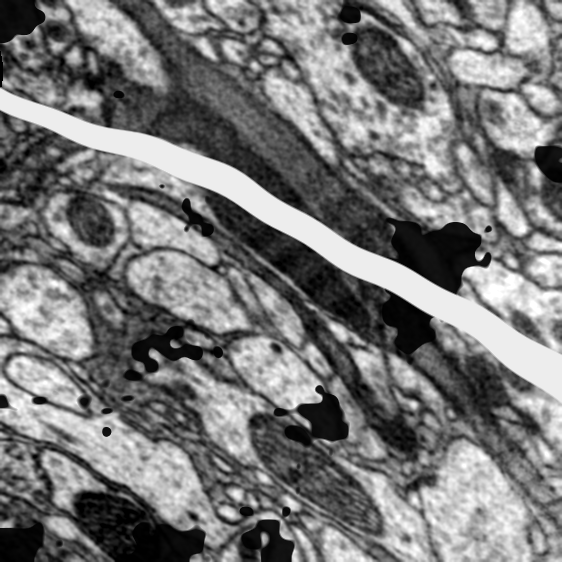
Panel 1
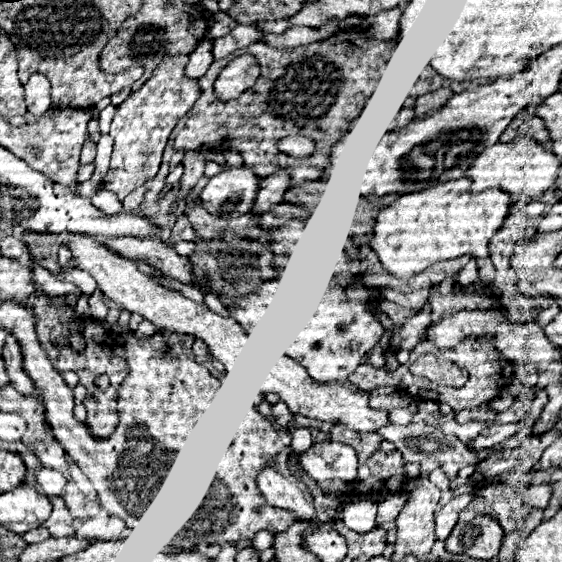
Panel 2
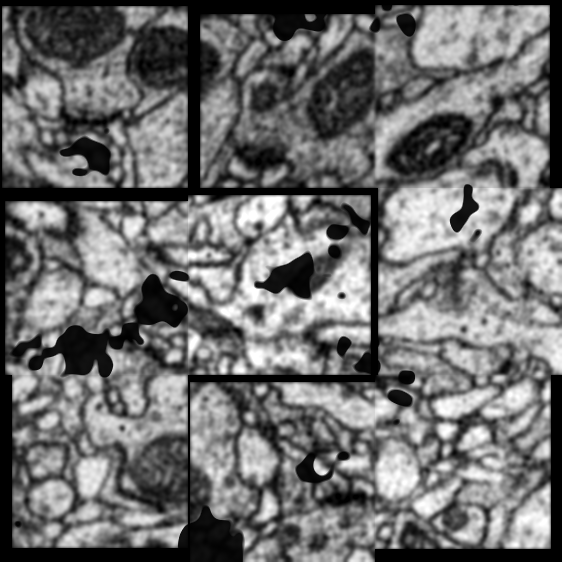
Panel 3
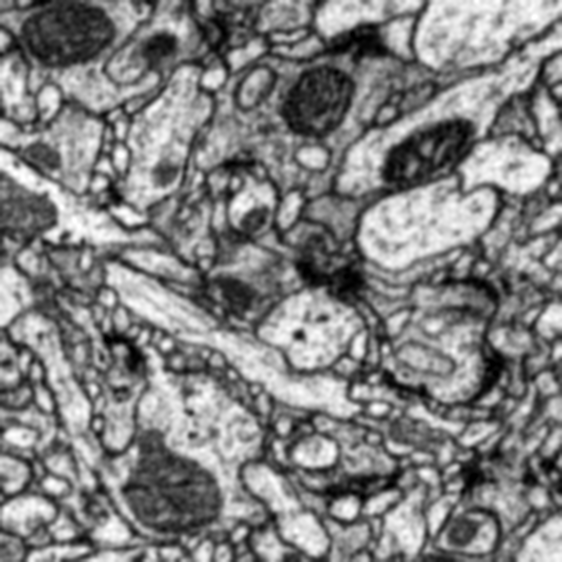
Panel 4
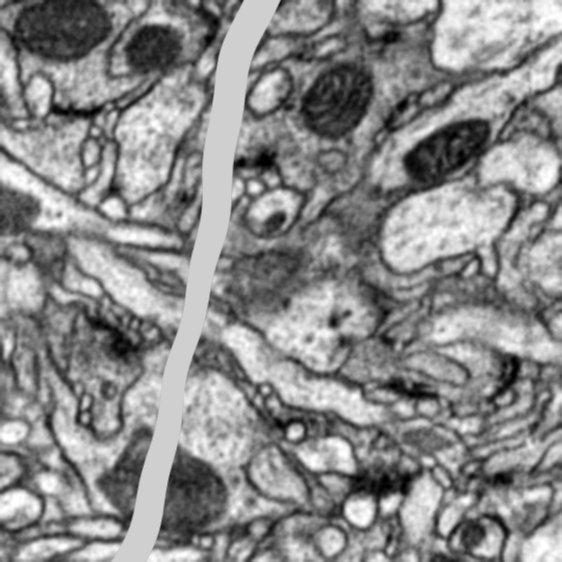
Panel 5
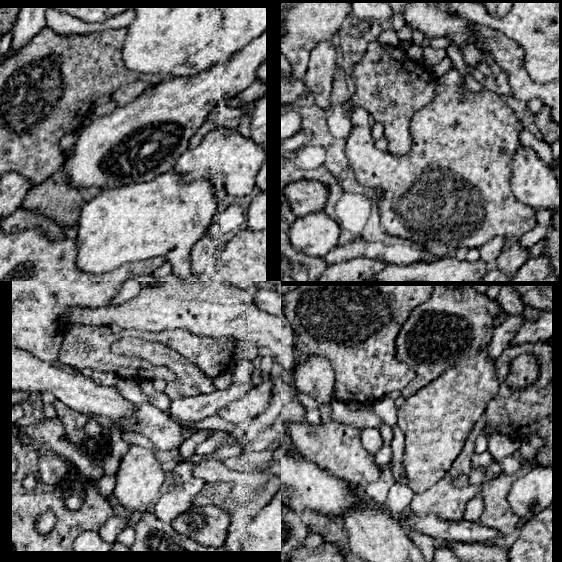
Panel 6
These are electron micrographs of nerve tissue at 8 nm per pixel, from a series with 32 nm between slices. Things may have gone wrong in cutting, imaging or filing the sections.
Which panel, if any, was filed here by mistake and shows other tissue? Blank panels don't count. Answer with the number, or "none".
1

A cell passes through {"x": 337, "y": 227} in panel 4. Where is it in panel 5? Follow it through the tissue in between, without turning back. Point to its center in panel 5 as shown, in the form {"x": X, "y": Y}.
{"x": 360, "y": 207}

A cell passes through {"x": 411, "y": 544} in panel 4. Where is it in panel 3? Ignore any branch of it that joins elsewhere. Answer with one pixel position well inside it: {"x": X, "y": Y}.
{"x": 395, "y": 472}

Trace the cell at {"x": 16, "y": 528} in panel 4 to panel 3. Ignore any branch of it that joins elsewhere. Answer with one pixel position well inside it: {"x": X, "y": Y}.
{"x": 52, "y": 500}

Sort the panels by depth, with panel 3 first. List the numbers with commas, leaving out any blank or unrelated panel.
3, 6, 5, 2, 4

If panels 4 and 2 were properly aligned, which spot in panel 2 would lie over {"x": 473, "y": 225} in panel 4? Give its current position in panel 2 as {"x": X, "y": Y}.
{"x": 479, "y": 228}

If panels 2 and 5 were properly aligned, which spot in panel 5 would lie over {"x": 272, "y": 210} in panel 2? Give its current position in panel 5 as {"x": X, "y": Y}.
{"x": 310, "y": 227}

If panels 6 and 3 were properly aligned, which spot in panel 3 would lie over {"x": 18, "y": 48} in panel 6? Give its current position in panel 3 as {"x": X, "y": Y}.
{"x": 327, "y": 54}

